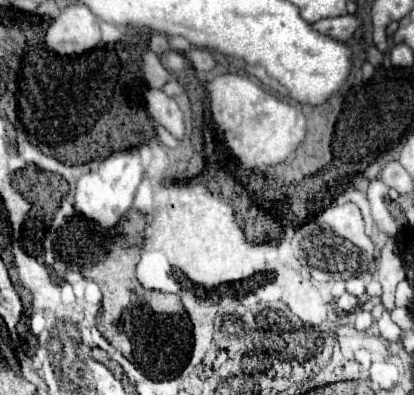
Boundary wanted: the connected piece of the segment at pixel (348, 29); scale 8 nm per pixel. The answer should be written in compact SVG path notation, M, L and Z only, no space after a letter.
M341 16L341 18L325 18L321 22L315 22L313 26L317 26L317 30L321 30L321 34L333 34L333 38L341 38L341 42L347 42L355 30L359 30L363 26L363 22L355 16Z

